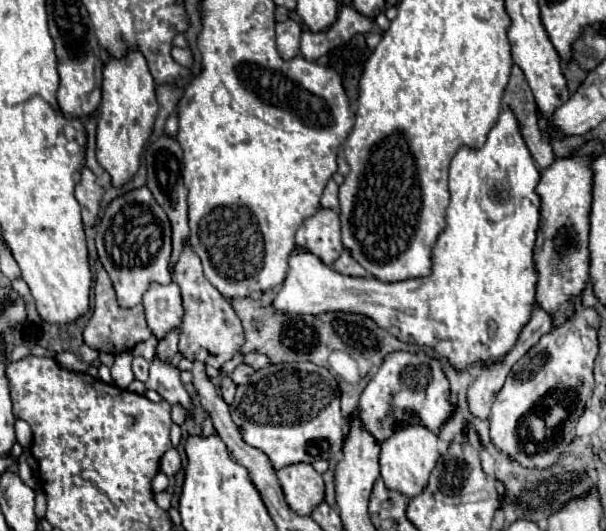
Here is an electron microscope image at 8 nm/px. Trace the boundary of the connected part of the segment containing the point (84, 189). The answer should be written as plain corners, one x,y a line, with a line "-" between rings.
84,168
82,170
82,180
76,186
76,200
82,206
82,220
84,220
86,226
96,224
102,196
104,196
104,188
98,186
96,176
88,168

